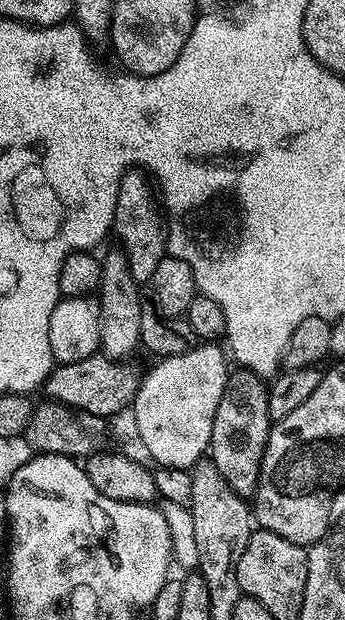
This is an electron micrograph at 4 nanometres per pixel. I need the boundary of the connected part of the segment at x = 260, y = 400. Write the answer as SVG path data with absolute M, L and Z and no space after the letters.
M234 371L223 390L223 398L219 398L219 410L215 410L208 455L219 474L223 474L223 482L227 482L227 486L242 498L252 497L257 491L270 427L269 393L266 385L252 372Z

